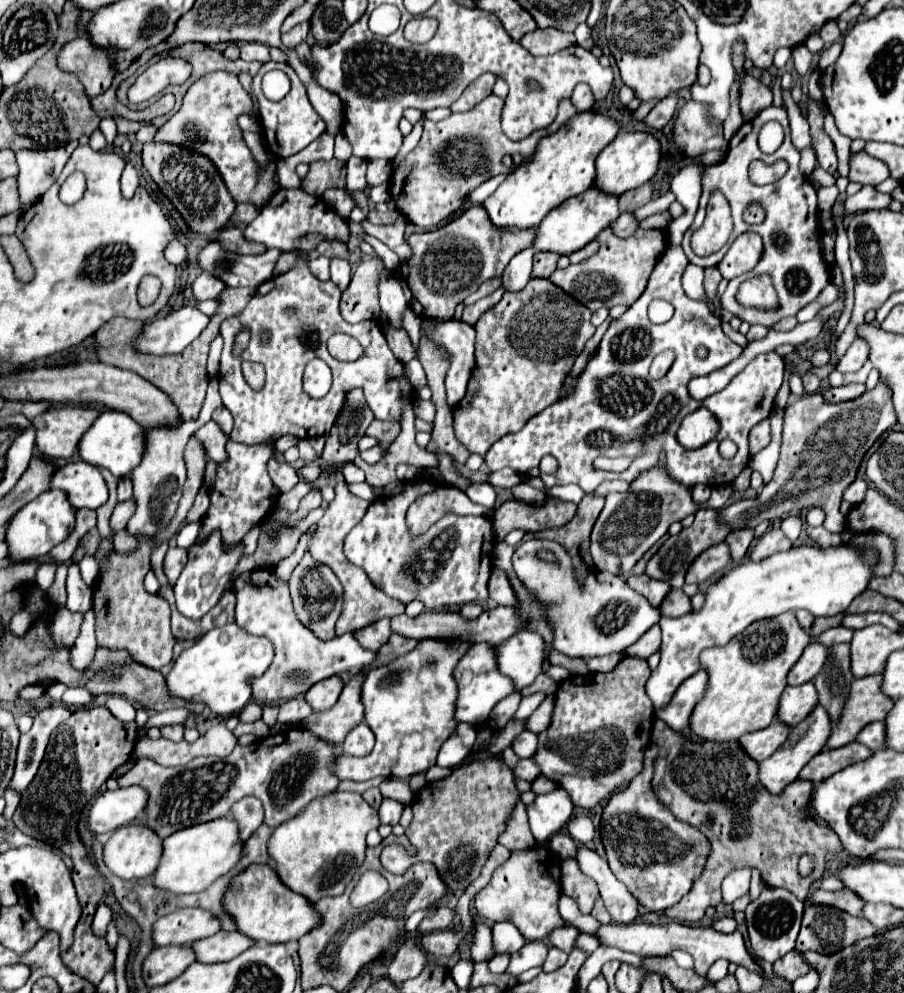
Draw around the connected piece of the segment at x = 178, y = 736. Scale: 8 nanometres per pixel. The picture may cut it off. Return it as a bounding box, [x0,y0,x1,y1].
[161,724,185,742]

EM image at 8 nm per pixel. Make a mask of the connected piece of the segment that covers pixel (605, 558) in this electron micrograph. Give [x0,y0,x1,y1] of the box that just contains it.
[589,460,733,576]

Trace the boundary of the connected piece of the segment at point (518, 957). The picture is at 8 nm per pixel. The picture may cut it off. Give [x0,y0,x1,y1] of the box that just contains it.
[507,940,547,974]

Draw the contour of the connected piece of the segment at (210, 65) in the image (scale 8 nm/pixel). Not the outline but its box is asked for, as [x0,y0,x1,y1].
[177,42,261,88]

